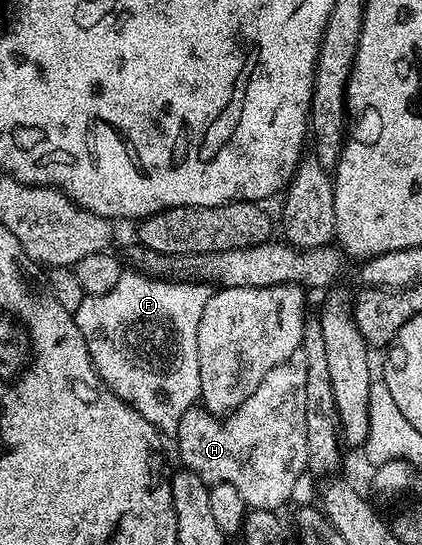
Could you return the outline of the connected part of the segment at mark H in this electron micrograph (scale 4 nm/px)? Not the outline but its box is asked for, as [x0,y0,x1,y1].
[174,362,290,512]

